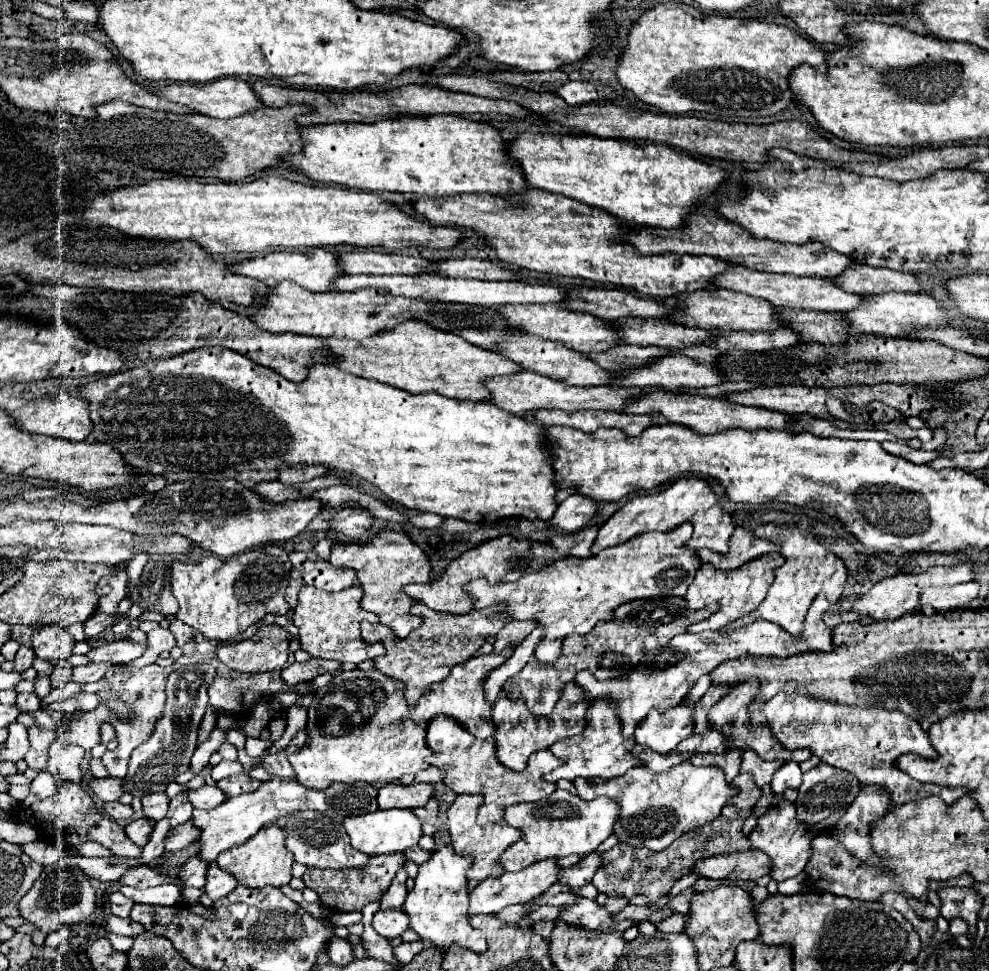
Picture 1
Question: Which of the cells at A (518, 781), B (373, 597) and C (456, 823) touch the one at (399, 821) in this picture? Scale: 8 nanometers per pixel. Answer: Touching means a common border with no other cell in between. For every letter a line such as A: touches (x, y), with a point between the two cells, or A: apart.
A: apart
B: apart
C: apart

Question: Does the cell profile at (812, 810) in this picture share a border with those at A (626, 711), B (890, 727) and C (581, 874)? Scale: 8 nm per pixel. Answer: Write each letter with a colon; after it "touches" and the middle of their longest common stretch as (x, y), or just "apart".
A: apart
B: touches (843, 770)
C: apart

